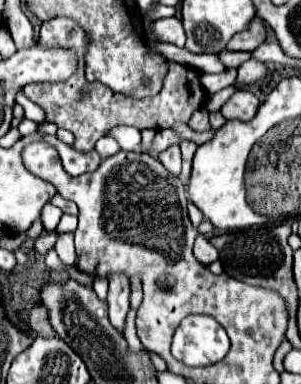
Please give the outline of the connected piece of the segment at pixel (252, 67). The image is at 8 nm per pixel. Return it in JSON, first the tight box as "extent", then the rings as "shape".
{"extent":[238,64,268,84],"shape":[[[242,64],[238,68],[238,84],[256,84],[268,76],[266,64]]]}

